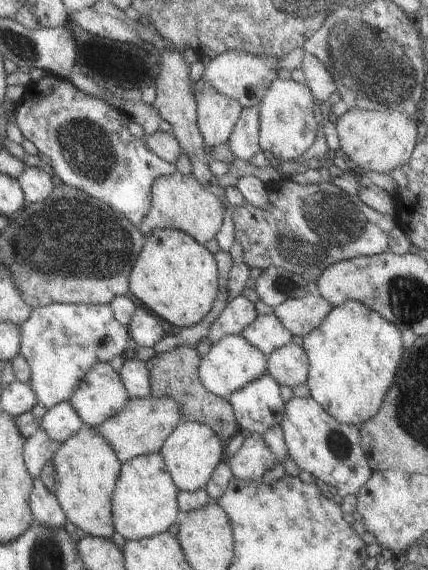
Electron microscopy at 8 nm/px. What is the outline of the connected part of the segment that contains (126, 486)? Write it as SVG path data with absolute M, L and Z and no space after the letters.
M149 453L134 456L121 466L111 497L112 527L117 534L128 540L145 539L167 531L177 516L177 488L164 466L162 456Z

